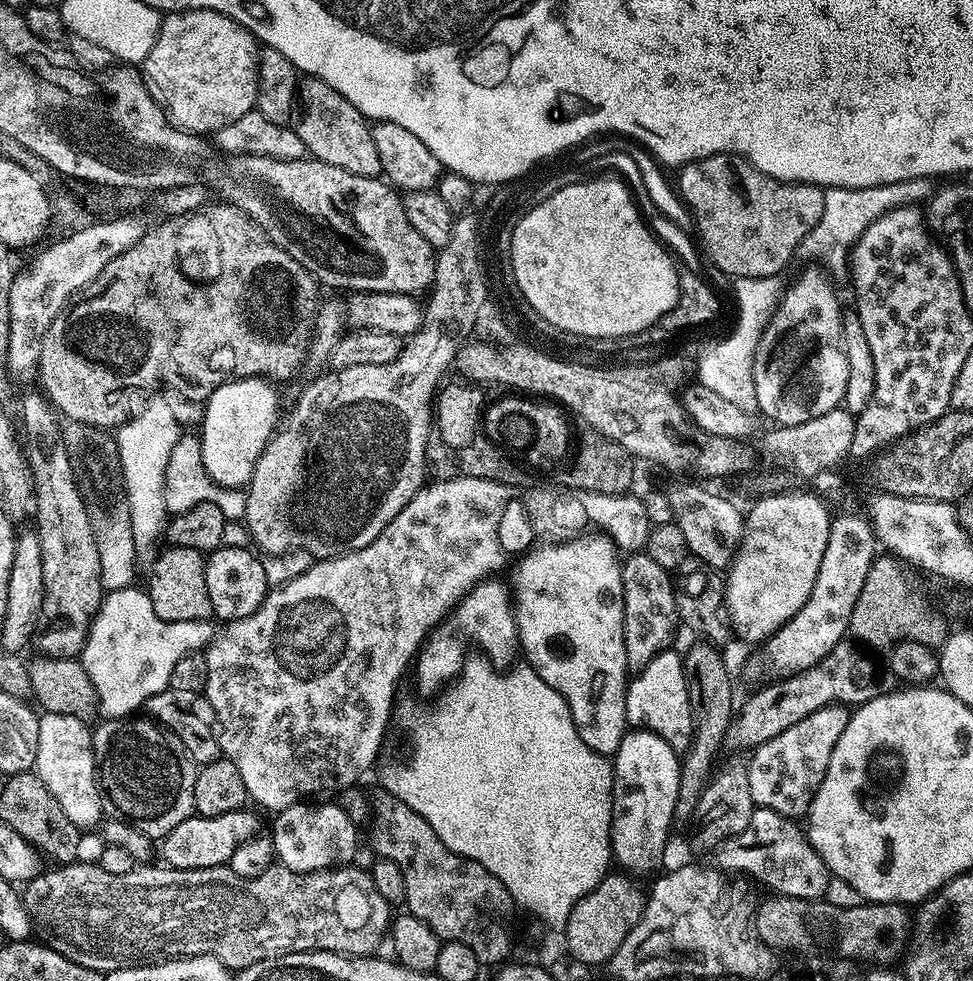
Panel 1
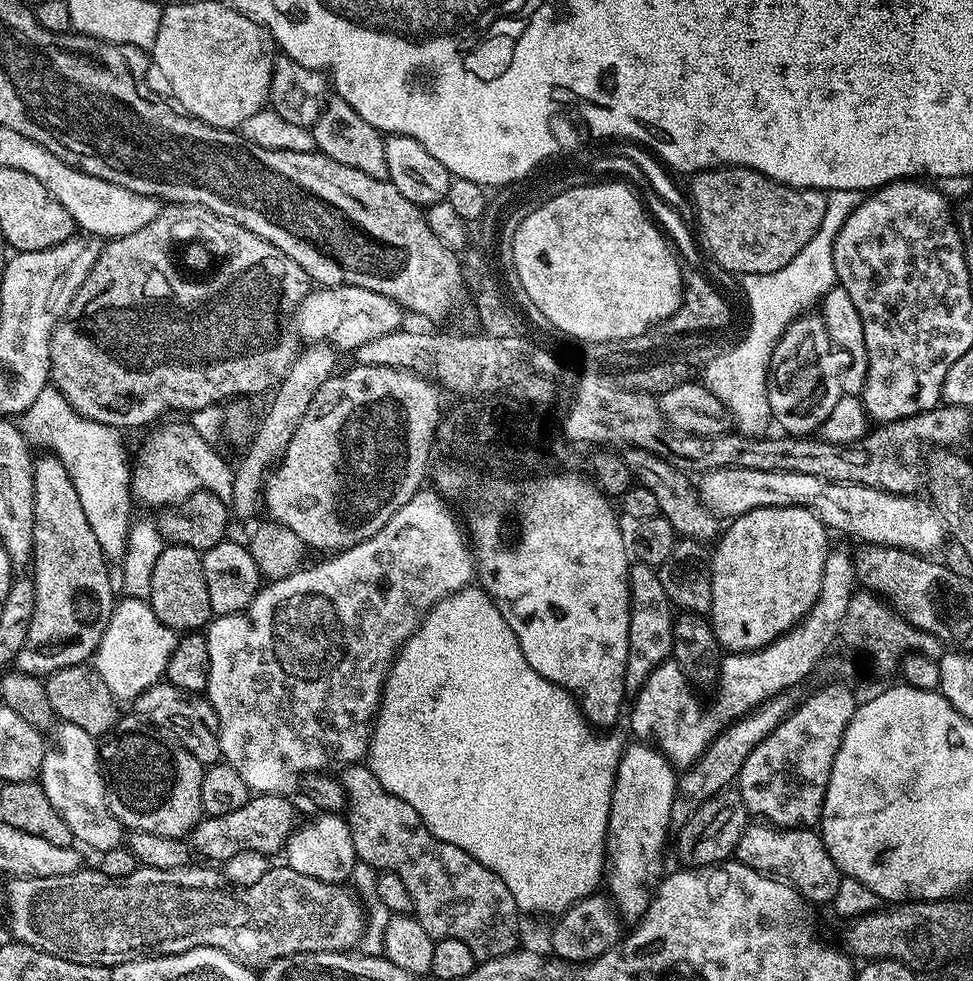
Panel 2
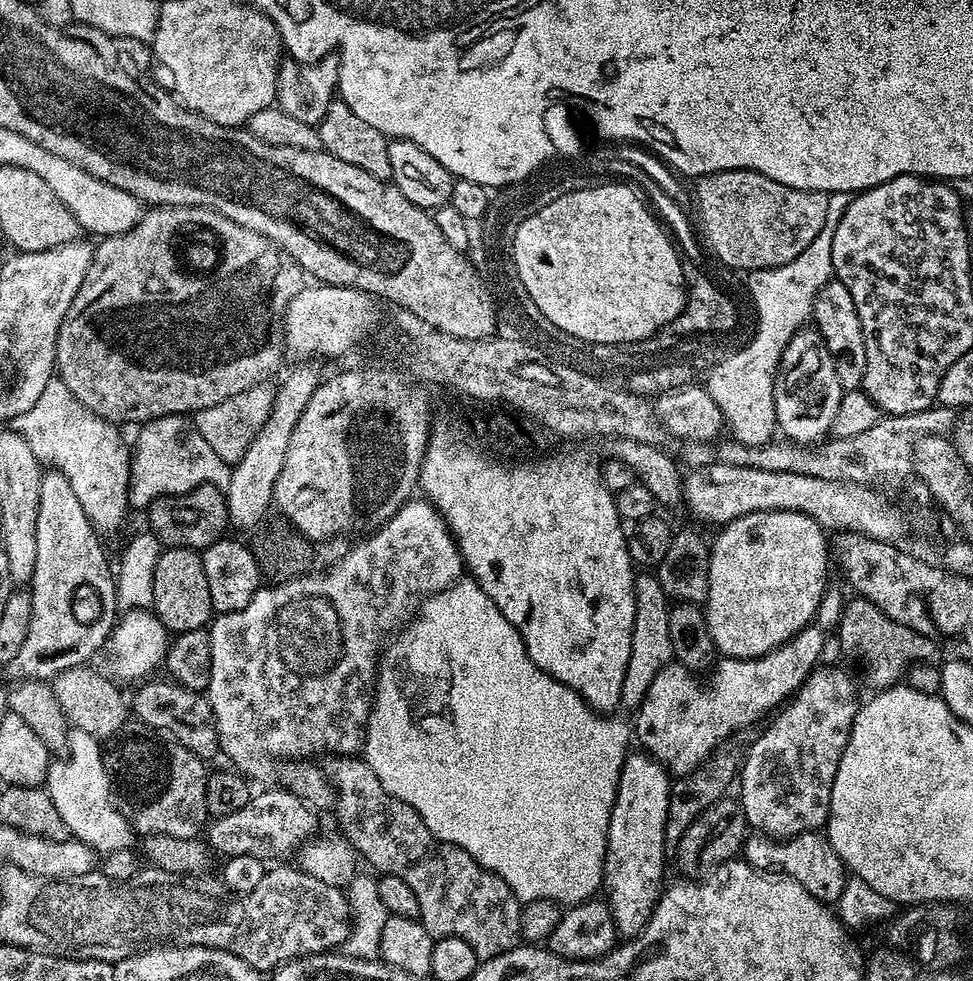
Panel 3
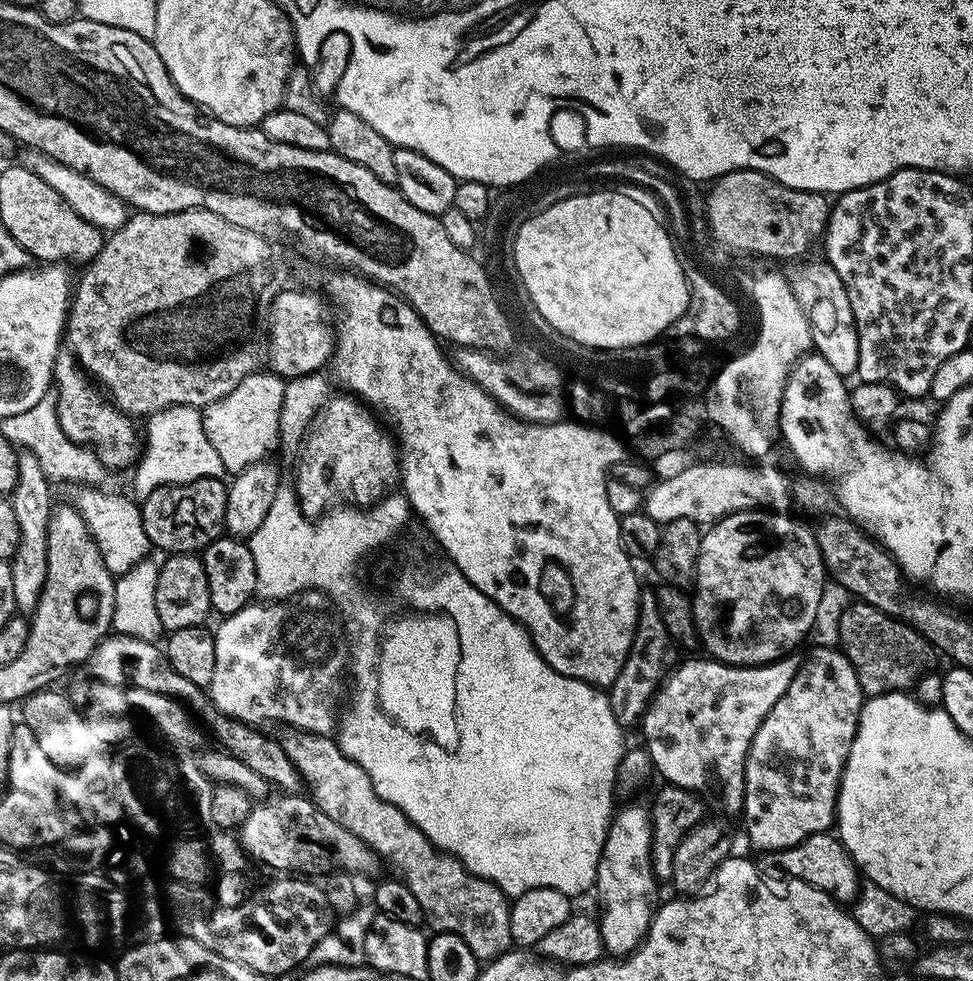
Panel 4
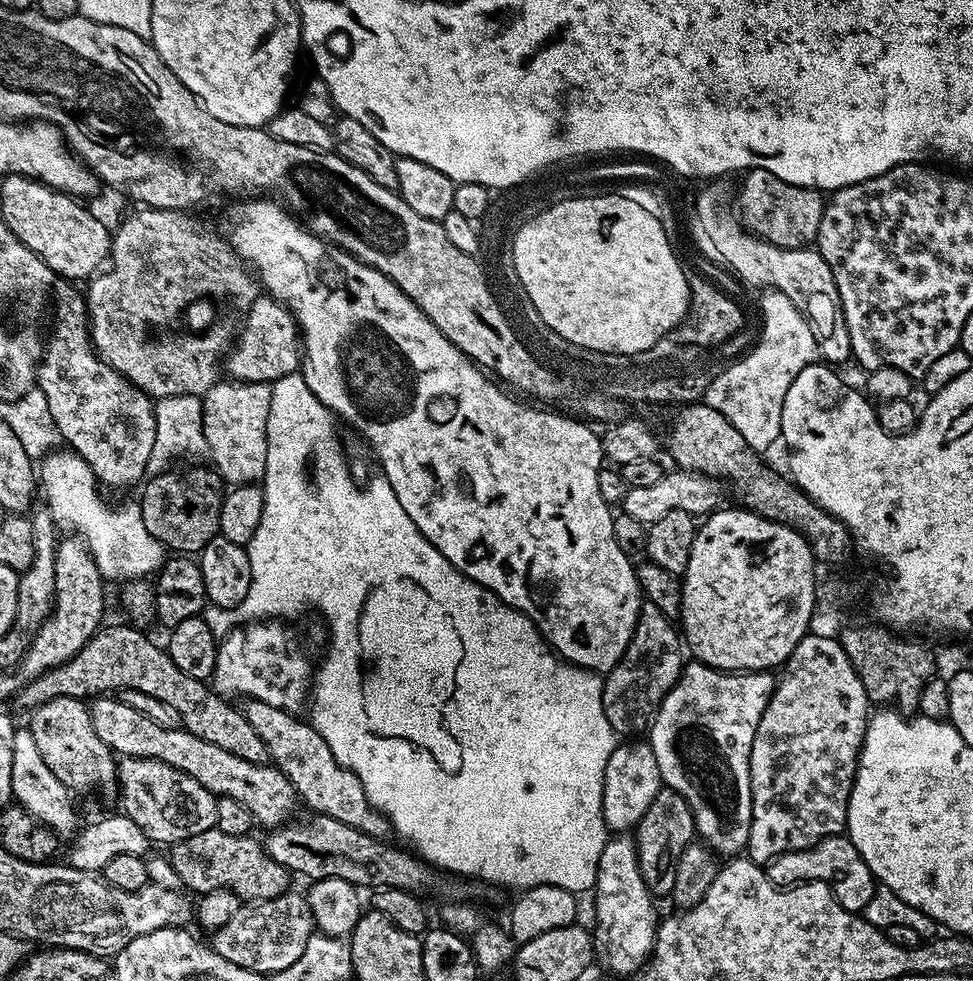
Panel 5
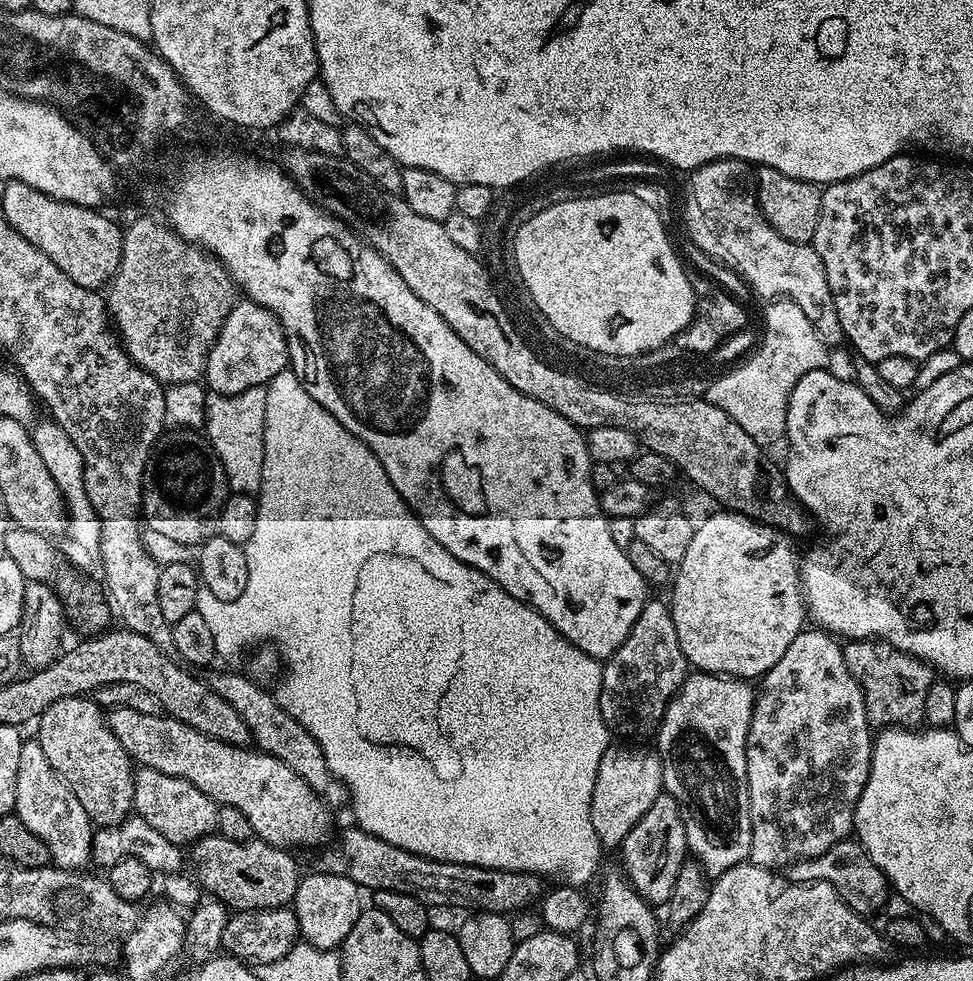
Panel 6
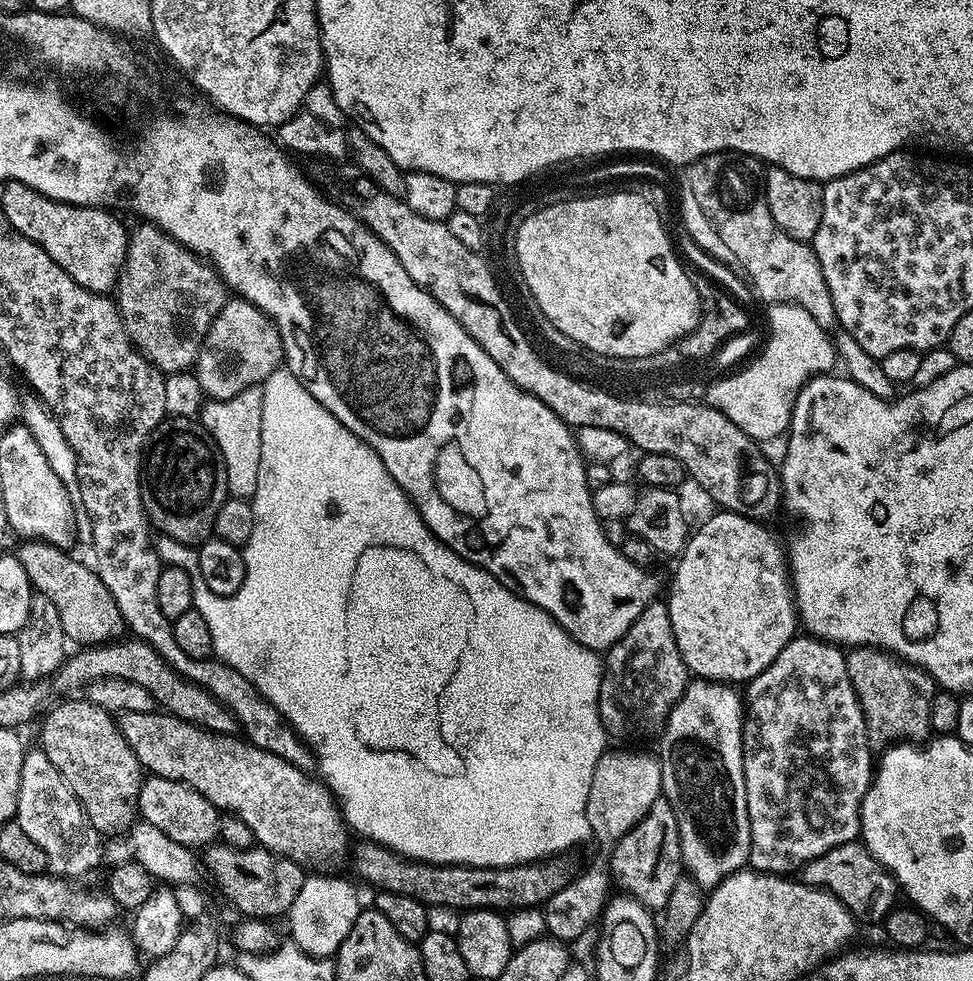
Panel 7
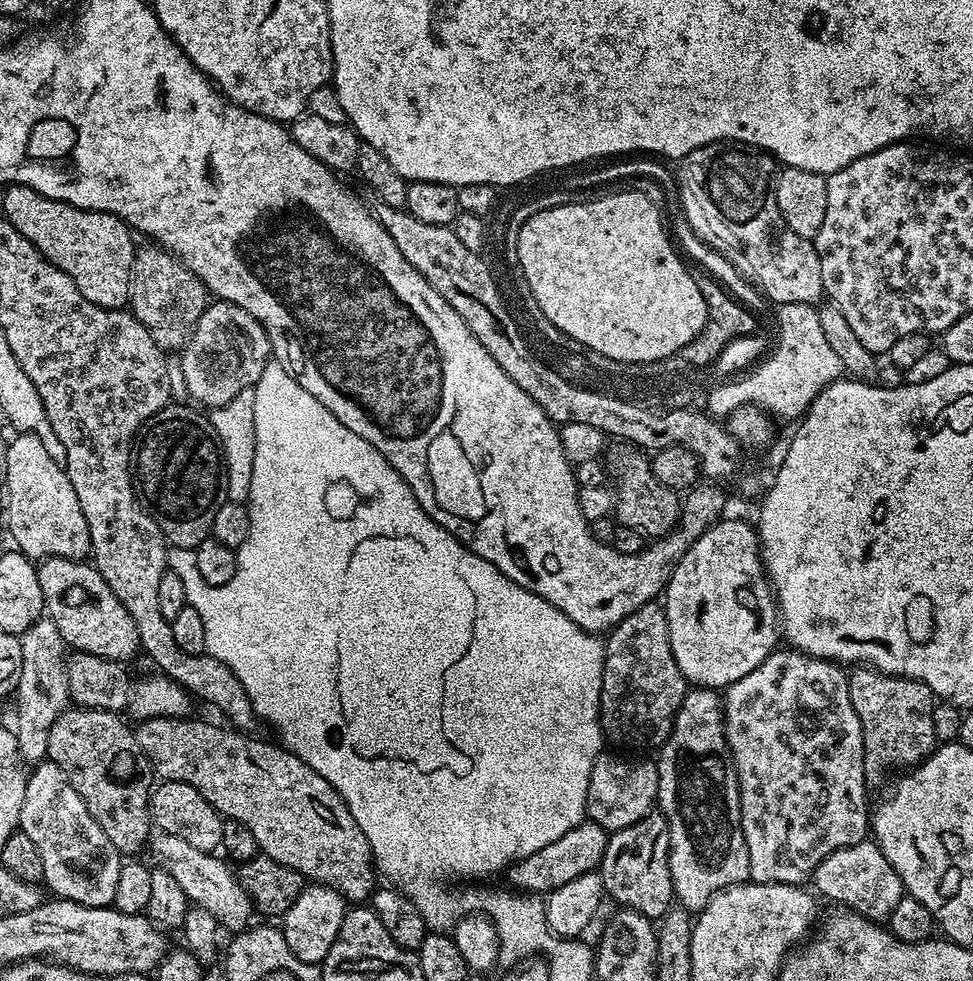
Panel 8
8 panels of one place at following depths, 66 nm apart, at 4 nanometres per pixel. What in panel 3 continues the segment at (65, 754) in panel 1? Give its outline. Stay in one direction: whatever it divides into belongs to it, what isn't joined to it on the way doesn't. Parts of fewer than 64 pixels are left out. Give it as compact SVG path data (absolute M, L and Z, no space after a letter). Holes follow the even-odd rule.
M73 729L69 733L66 754L68 758L60 756L49 763L44 786L69 833L91 846L98 854L135 847L138 842L135 829L129 826L128 820L117 810L112 799L99 740L86 731Z

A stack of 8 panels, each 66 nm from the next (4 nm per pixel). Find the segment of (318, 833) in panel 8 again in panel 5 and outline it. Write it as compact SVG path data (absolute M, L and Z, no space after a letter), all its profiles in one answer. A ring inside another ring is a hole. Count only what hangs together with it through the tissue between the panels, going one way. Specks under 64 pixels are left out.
M101 694L91 701L89 714L93 720L95 733L102 738L102 742L111 748L117 757L154 758L166 762L170 766L174 766L174 770L182 770L186 774L190 774L190 778L202 782L202 786L206 786L206 790L210 790L213 796L238 798L238 802L242 802L242 806L246 806L246 810L252 812L253 821L257 825L265 824L265 829L271 830L281 824L289 823L290 817L293 815L291 812L295 810L296 804L298 805L294 786L280 772L280 769L271 763L242 762L242 758L230 754L227 750L213 746L211 742L202 742L202 738L190 734L182 726L178 728L158 726L158 722L154 722L154 718L134 710L134 706L126 706L126 702L122 698L117 698L112 694Z

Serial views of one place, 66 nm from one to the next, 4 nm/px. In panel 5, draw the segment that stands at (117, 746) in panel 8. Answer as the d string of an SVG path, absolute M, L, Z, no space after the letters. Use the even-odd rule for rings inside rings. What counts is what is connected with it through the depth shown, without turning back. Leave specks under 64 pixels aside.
M54 698L31 711L28 729L46 766L71 791L98 789L112 797L118 790L118 762L111 748L94 731L89 705L74 698Z

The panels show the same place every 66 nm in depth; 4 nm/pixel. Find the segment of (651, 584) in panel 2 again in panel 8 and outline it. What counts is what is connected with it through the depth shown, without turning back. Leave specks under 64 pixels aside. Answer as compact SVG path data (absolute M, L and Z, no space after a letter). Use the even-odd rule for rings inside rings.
M663 603L638 606L634 614L622 618L622 622L607 633L600 691L600 731L607 743L609 740L610 743L617 744L617 749L632 754L648 754L651 748L663 748L672 732L684 695L689 690L690 685L682 670L678 670L678 662L674 662L674 650L670 650L670 626L666 622Z

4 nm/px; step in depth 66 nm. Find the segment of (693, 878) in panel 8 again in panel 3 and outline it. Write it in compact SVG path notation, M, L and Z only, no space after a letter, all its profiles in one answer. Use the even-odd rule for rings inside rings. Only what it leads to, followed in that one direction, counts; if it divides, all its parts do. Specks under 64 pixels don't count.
M825 591L815 621L796 636L773 652L751 660L721 659L711 669L705 684L699 675L686 671L681 664L666 665L634 712L634 736L640 739L644 747L641 749L659 760L673 777L679 778L701 767L719 744L735 737L732 736L735 732L750 727L759 716L775 713L821 663L824 628L835 629L839 625L846 600L832 591Z

